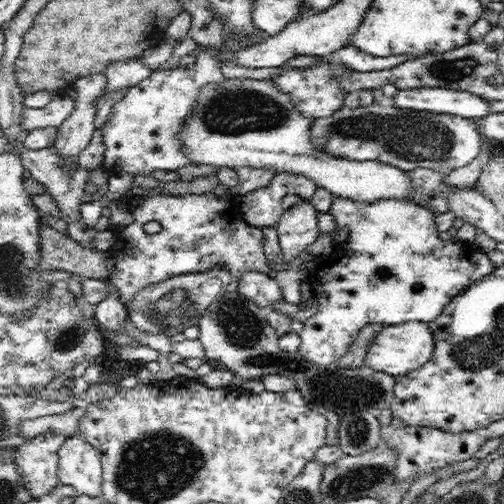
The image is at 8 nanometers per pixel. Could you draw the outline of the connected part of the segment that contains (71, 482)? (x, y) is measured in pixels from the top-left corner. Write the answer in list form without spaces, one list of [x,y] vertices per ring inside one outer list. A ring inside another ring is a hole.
[[[74,434],[67,438],[58,455],[58,473],[63,485],[72,486],[79,495],[103,500],[103,466],[94,447]]]

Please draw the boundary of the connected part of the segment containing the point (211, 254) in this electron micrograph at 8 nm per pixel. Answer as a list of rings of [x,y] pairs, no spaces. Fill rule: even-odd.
[[[213,190],[198,195],[186,193],[175,196],[152,192],[151,196],[142,196],[134,208],[128,210],[134,222],[110,227],[114,242],[109,253],[115,266],[109,279],[120,287],[122,302],[143,286],[186,274],[225,271],[229,272],[232,281],[238,283],[250,272],[259,272],[274,279],[278,276],[279,271],[273,270],[266,258],[264,228],[246,220],[240,194],[229,192],[228,196],[216,196]],[[148,222],[158,222],[160,232],[148,234],[144,230]]]

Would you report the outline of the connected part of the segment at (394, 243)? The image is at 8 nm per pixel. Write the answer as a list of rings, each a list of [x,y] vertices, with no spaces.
[[[335,198],[329,212],[336,216],[338,226],[352,229],[352,238],[347,244],[333,246],[326,262],[317,262],[306,274],[306,280],[312,288],[313,300],[319,306],[318,312],[305,321],[299,333],[301,344],[298,353],[315,368],[327,370],[328,366],[335,364],[348,352],[360,330],[372,323],[387,327],[410,321],[431,321],[454,296],[464,292],[474,281],[496,270],[494,260],[477,246],[472,246],[472,251],[467,251],[464,242],[452,238],[442,240],[435,225],[434,213],[425,208],[398,200],[360,205]]]

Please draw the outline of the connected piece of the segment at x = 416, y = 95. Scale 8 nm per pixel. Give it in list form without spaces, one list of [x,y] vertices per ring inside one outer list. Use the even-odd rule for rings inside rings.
[[[408,88],[392,96],[391,106],[400,109],[448,113],[461,117],[484,117],[490,109],[488,102],[468,92],[446,88]]]

